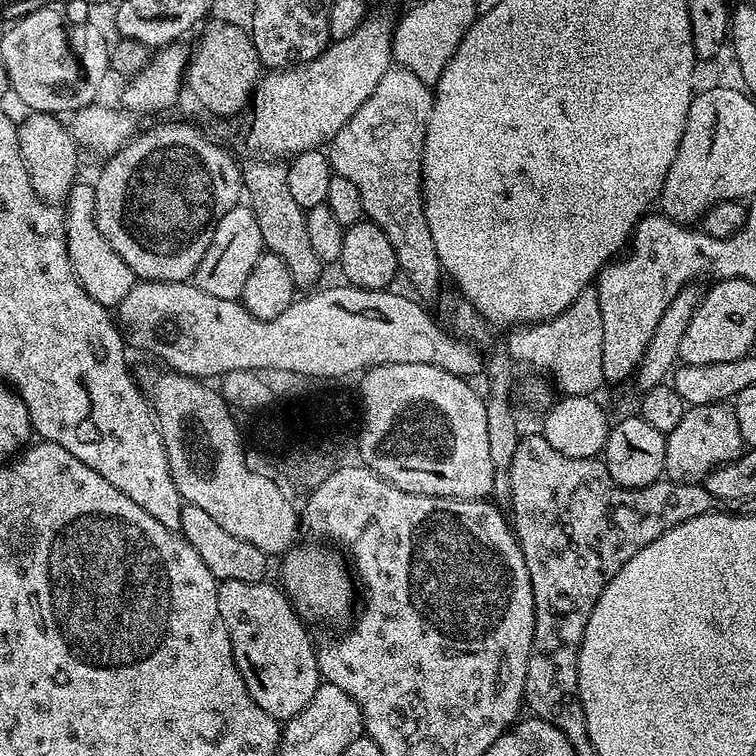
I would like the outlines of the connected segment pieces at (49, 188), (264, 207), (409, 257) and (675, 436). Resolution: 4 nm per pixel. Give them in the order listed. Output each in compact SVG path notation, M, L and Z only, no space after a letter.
M29 111L28 117L19 121L16 133L20 143L20 153L24 159L26 170L30 174L30 182L36 194L49 202L67 201L70 190L78 183L76 176L80 172L80 152L78 141L63 124L59 115L50 112Z
M256 158L242 172L242 188L246 193L247 207L251 208L258 222L258 230L262 230L262 238L267 251L272 252L290 270L297 289L308 290L320 276L322 265L318 254L310 247L310 237L306 231L306 210L294 202L290 194L290 186L286 182L288 165L272 158Z
M393 66L386 74L382 74L382 82L374 89L374 94L358 106L358 114L346 122L338 134L326 145L328 160L332 164L335 175L347 178L358 190L362 198L362 210L365 217L371 220L390 238L390 246L394 246L396 267L412 283L417 297L432 300L440 292L440 276L442 269L438 250L434 246L434 238L430 234L430 226L426 224L424 213L424 183L422 182L422 146L426 138L426 126L432 109L433 89L418 78L410 70Z
M724 402L691 406L685 411L682 422L678 422L678 426L667 433L664 476L679 484L701 483L718 466L737 460L744 447L735 407Z

